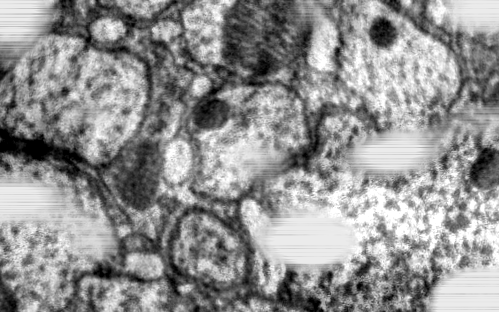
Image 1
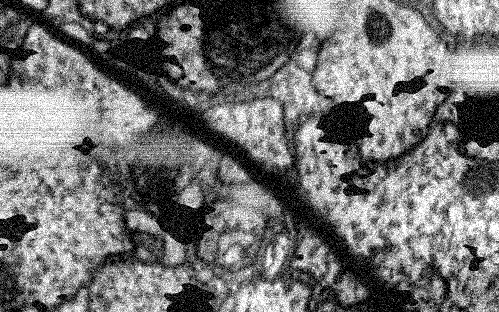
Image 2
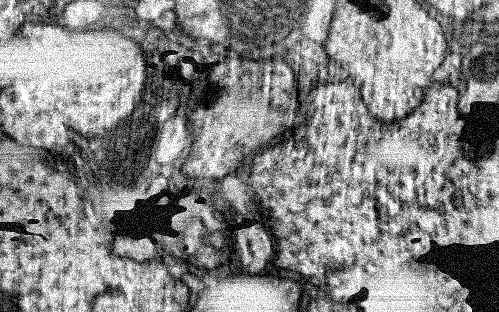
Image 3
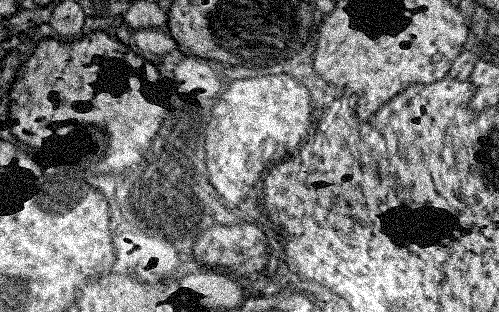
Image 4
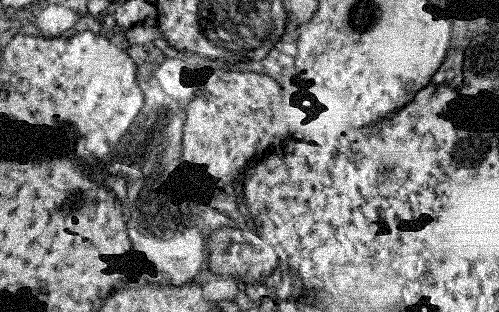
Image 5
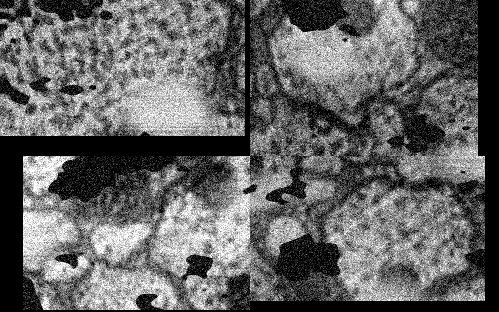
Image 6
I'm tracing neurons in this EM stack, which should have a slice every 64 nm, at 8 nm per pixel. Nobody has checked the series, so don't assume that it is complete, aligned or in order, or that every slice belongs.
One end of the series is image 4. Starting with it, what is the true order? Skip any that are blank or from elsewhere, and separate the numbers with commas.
4, 6, 5, 2, 3, 1

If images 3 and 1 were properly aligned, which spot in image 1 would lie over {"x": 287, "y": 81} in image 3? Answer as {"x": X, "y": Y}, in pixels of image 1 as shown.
{"x": 296, "y": 104}

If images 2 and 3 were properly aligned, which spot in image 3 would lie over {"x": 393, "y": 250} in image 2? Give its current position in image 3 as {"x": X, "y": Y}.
{"x": 402, "y": 204}

